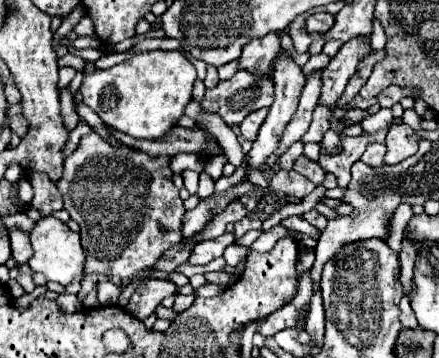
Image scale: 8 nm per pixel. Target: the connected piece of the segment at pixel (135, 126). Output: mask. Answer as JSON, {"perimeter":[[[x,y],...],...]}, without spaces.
{"perimeter":[[[152,50],[134,54],[106,70],[96,68],[84,78],[80,92],[84,104],[90,106],[112,130],[140,140],[160,140],[184,116],[184,108],[192,100],[194,80],[196,68],[182,52]]]}

